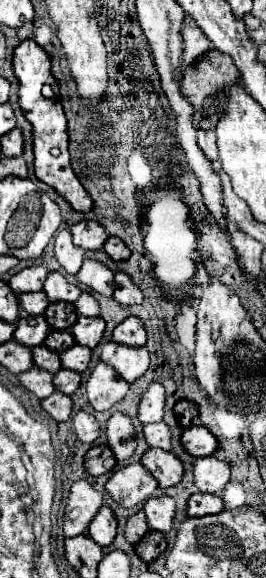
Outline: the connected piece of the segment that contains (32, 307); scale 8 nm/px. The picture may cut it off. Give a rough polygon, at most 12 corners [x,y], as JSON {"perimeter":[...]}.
{"perimeter":[[45,292],[19,294],[19,306],[27,314],[39,316],[49,300]]}

